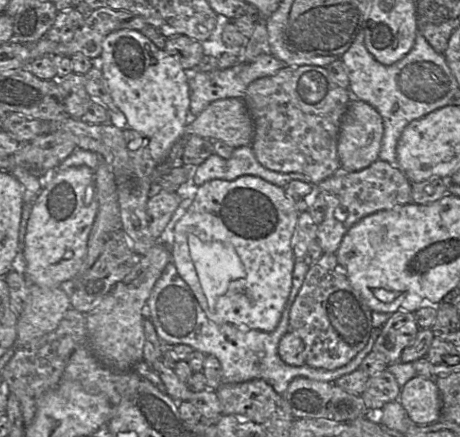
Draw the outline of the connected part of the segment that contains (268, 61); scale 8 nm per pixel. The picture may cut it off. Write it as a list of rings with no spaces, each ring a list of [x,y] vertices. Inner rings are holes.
[[[262,53],[249,63],[237,63],[235,66],[228,69],[216,69],[210,72],[201,72],[197,68],[185,70],[190,93],[190,113],[187,117],[187,125],[191,124],[195,120],[195,117],[214,101],[226,98],[238,98],[243,100],[248,86],[253,81],[273,76],[285,66],[284,62],[276,59],[269,53]]]

